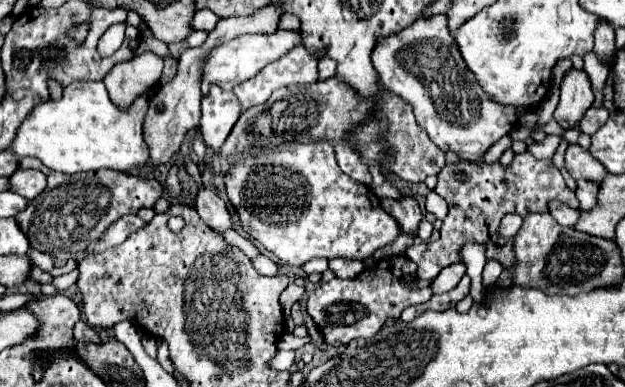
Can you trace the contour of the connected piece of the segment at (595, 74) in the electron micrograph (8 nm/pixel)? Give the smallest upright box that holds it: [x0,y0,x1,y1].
[584,52,608,106]

